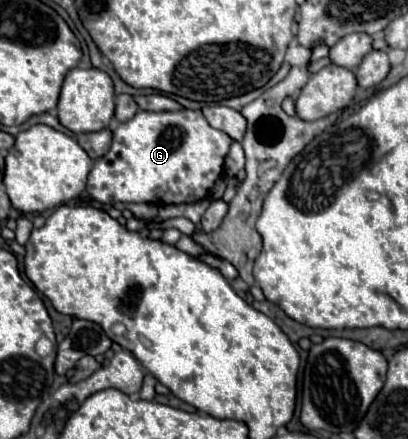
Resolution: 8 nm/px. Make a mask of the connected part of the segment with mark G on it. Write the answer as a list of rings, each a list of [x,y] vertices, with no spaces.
[[[138,111],[130,121],[120,123],[114,129],[110,151],[98,159],[88,175],[86,193],[100,203],[154,203],[154,205],[180,205],[196,203],[208,197],[210,189],[216,185],[224,171],[224,159],[232,139],[214,127],[208,125],[202,111]]]

